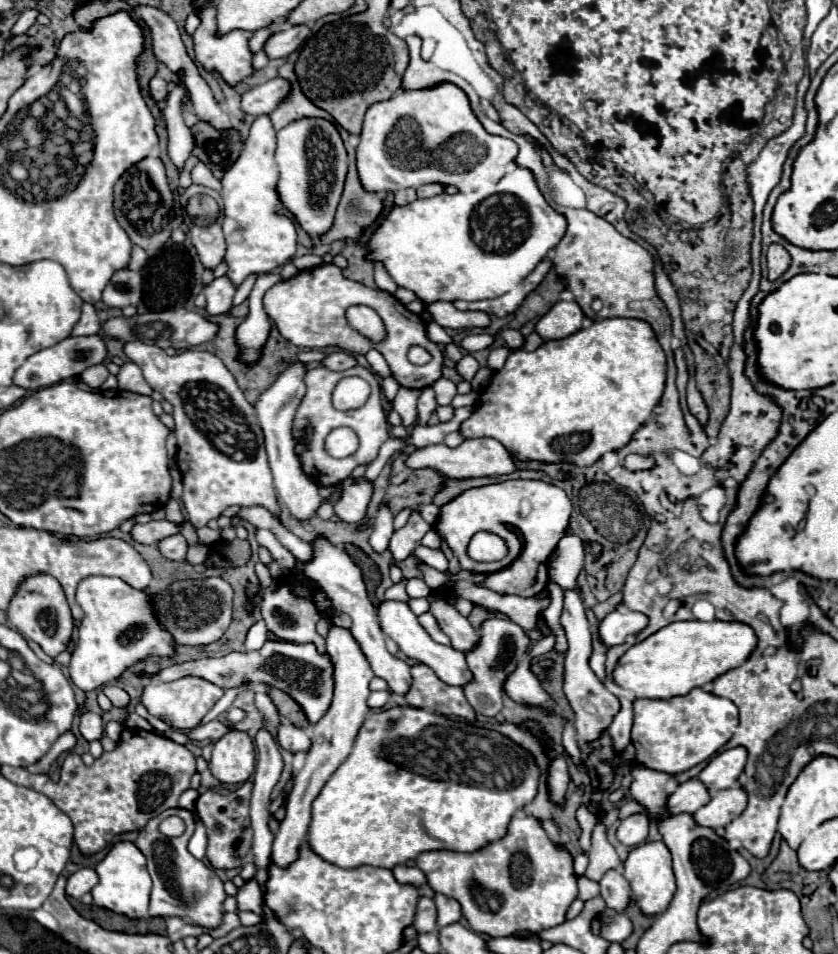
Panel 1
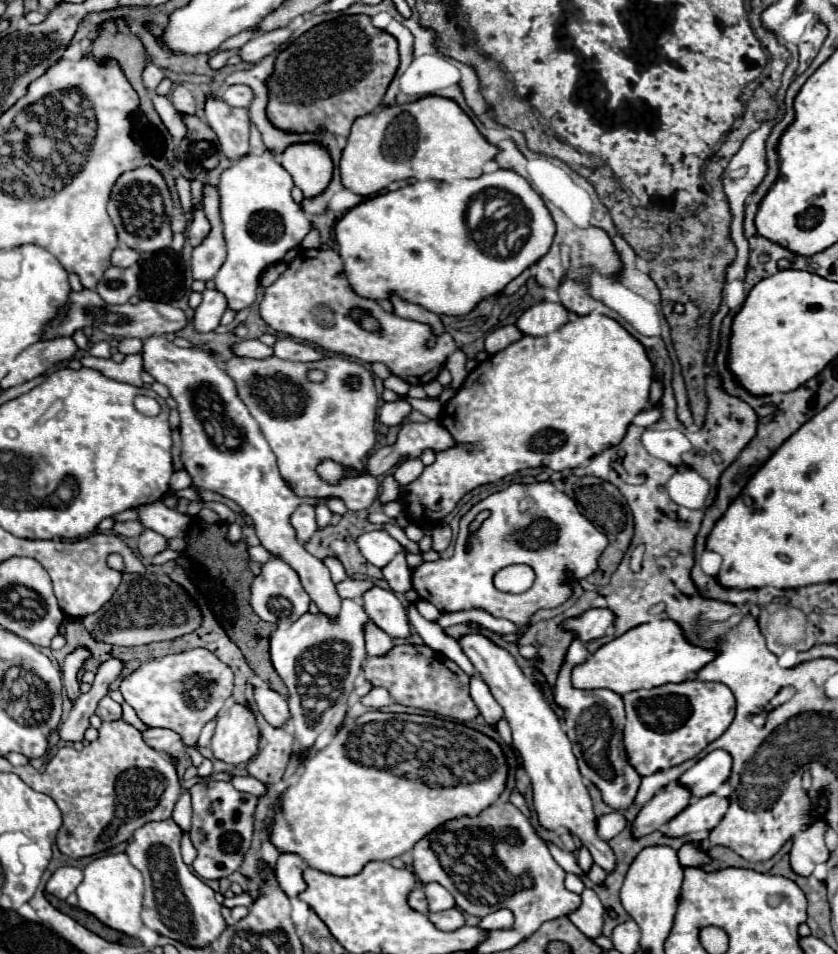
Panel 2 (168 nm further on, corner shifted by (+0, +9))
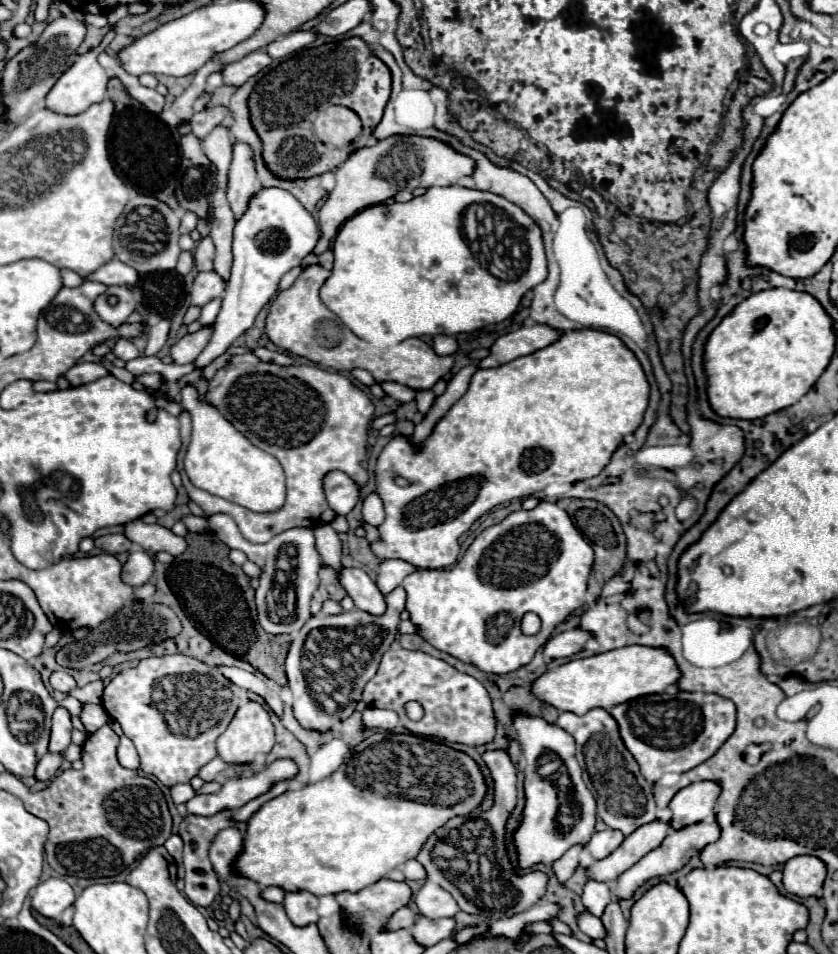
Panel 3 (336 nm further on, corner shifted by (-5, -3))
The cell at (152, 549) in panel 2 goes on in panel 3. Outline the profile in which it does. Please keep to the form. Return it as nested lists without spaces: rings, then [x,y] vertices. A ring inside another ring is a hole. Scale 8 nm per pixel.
[[[138,549],[138,551],[132,551],[128,561],[124,563],[124,581],[128,581],[130,585],[144,585],[146,581],[152,579],[152,573],[154,573],[154,559]]]

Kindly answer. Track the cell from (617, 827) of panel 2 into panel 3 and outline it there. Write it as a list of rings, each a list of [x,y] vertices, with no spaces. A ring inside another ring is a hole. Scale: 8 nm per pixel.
[[[604,829],[600,833],[594,833],[590,843],[588,843],[588,851],[592,853],[594,859],[604,859],[606,855],[610,855],[620,843],[624,841],[624,835],[616,829]]]

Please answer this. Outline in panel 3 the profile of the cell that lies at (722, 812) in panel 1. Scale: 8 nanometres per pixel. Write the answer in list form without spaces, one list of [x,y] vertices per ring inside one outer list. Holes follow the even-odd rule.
[[[700,821],[700,823],[694,823],[694,825],[688,825],[688,827],[682,827],[682,829],[672,829],[668,833],[668,837],[662,841],[660,847],[652,849],[648,855],[644,855],[634,867],[630,867],[626,873],[620,875],[616,887],[612,889],[612,895],[614,899],[630,899],[634,895],[634,891],[650,877],[662,877],[662,875],[670,875],[678,869],[682,869],[690,857],[694,857],[696,853],[700,853],[708,843],[714,843],[716,839],[720,837],[720,825],[718,821]]]

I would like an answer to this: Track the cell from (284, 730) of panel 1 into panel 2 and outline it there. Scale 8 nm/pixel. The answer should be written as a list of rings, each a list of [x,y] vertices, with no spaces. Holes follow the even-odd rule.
[[[259,685],[253,687],[253,693],[255,693],[255,701],[257,701],[261,715],[273,727],[279,727],[281,723],[285,723],[289,719],[289,707],[287,707],[287,701],[283,695],[275,693],[269,687],[259,687]]]

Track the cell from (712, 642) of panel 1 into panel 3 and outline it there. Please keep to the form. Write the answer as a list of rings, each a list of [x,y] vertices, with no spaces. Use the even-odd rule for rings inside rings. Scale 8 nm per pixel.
[[[626,645],[586,659],[576,659],[564,663],[552,671],[546,671],[532,685],[538,699],[554,705],[560,711],[572,711],[584,715],[594,707],[612,709],[618,703],[626,703],[644,695],[654,695],[666,691],[670,685],[680,681],[682,673],[666,647],[646,647],[646,645]]]

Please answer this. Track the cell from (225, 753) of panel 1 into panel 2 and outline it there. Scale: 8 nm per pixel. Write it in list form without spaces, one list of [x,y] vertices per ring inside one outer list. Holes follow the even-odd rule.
[[[233,703],[219,711],[211,751],[225,763],[245,763],[259,747],[259,725],[247,705]]]

